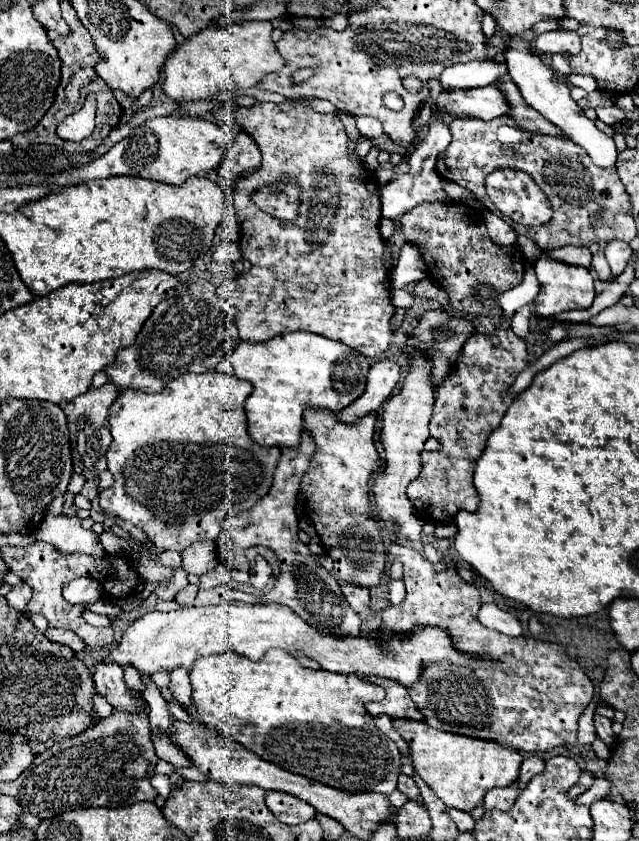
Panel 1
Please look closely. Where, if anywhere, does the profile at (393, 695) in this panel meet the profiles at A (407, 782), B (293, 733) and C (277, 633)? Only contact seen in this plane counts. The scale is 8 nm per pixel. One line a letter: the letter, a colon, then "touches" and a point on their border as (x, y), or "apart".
A: apart
B: touches (374, 701)
C: touches (389, 678)

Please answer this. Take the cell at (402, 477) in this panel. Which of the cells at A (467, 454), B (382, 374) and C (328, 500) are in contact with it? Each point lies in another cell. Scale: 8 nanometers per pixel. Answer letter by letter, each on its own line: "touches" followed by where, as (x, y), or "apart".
A: touches (420, 458)
B: touches (384, 403)
C: touches (372, 505)

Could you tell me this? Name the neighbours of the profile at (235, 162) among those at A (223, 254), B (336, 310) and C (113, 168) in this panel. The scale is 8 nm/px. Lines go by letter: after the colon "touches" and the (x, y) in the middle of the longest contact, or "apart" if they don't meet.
A: apart
B: touches (255, 143)
C: touches (224, 152)

